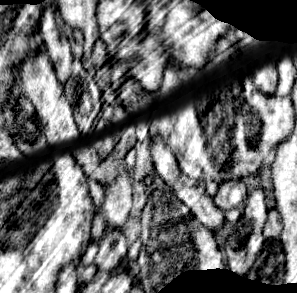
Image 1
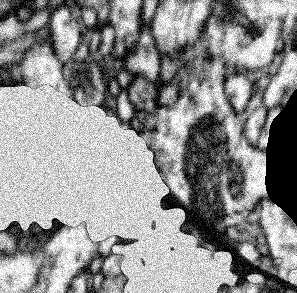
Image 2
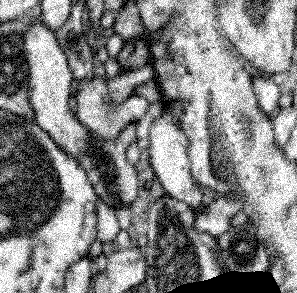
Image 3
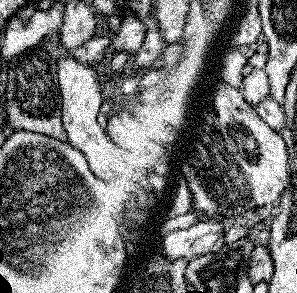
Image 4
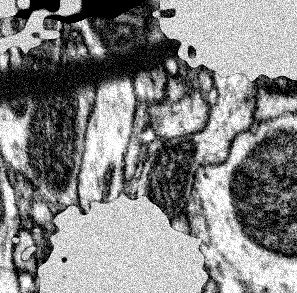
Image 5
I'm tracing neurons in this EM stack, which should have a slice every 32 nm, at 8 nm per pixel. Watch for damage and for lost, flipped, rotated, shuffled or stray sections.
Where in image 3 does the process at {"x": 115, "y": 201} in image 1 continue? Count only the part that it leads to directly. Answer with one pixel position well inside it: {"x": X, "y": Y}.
{"x": 121, "y": 213}

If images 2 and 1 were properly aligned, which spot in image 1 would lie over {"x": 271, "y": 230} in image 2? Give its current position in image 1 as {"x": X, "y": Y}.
{"x": 281, "y": 182}

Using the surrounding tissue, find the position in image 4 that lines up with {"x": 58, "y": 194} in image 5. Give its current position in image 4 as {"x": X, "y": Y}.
{"x": 220, "y": 210}

